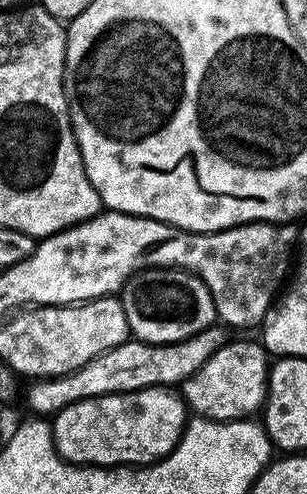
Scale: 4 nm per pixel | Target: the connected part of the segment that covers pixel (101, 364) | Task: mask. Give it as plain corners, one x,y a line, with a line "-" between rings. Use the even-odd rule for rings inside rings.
212,326
176,344
147,344
143,340
128,339
127,343
85,362
85,366
69,374
36,379
32,383
35,385
27,392
27,404
35,411
32,413
47,418
85,398
108,396
114,392
136,392
142,388
182,385
220,346
228,343
229,336
226,334
222,327

